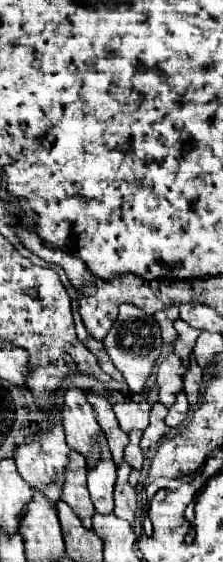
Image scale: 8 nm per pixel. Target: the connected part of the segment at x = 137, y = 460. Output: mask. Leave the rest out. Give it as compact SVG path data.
M129 432L129 444L125 448L125 462L131 464L133 470L141 470L143 464L143 450L139 448L141 436L143 432Z

